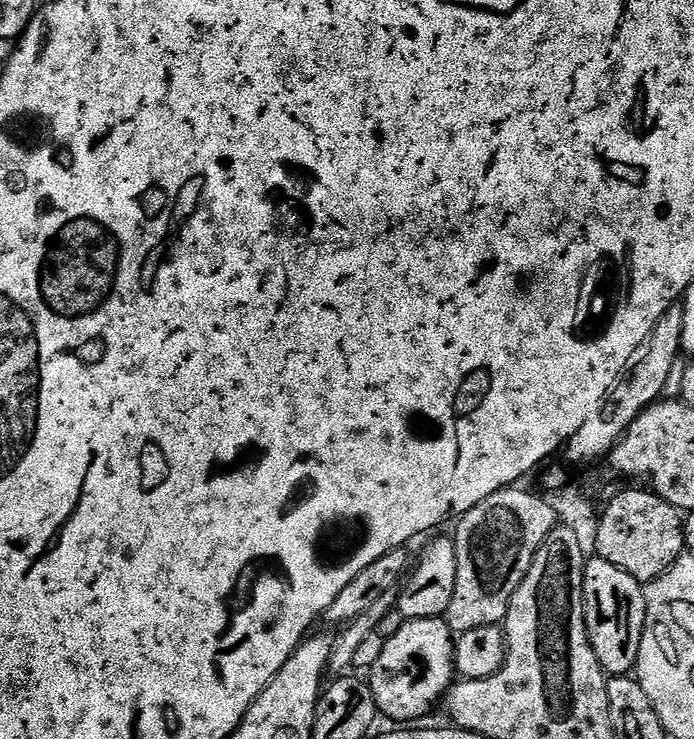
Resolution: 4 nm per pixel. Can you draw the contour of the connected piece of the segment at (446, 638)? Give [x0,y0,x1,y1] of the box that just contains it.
[366,618,454,722]

